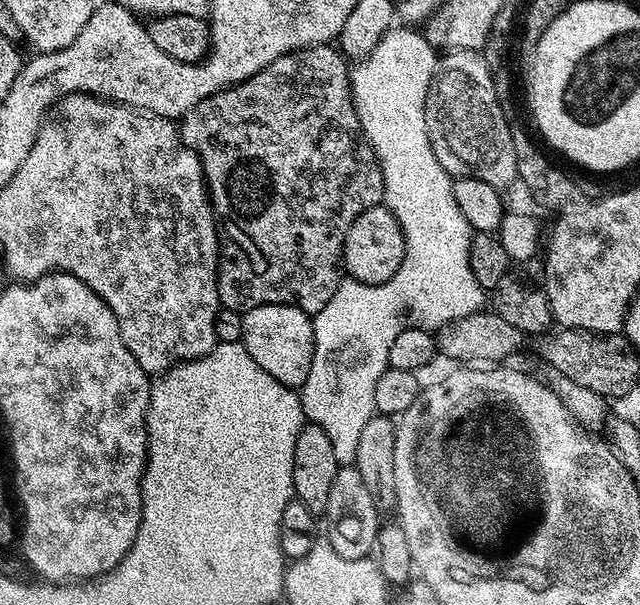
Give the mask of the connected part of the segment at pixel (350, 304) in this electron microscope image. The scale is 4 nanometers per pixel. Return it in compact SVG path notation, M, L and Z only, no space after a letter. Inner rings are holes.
M394 25L367 56L350 67L354 108L366 140L374 148L378 162L382 165L384 205L396 217L396 221L400 221L406 252L400 269L396 269L396 277L380 285L358 283L347 278L339 282L332 301L328 301L328 305L324 305L324 309L312 317L314 356L312 369L308 369L308 377L300 388L302 413L309 422L320 425L320 429L328 433L328 441L332 441L339 465L353 464L360 433L364 425L375 418L376 381L390 367L388 349L392 349L392 340L404 329L439 329L458 318L476 314L484 307L484 289L472 275L472 265L468 265L472 234L470 226L468 221L464 221L464 213L460 213L460 205L456 205L454 179L444 169L444 165L436 161L436 153L432 153L432 145L428 141L426 98L438 61L436 48L426 40L421 30Z

